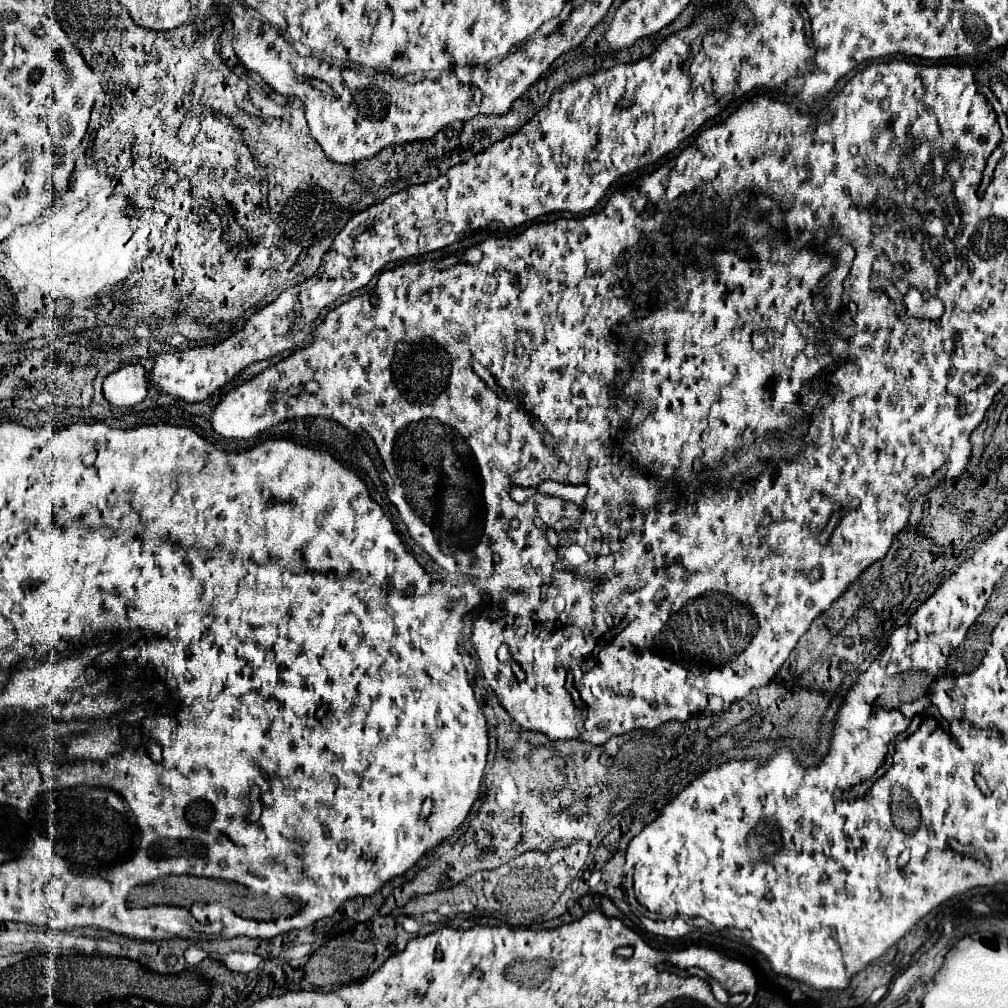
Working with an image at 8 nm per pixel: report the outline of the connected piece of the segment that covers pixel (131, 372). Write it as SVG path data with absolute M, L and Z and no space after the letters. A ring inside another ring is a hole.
M123 365L103 381L105 399L115 407L131 407L147 397L149 375L143 365Z

